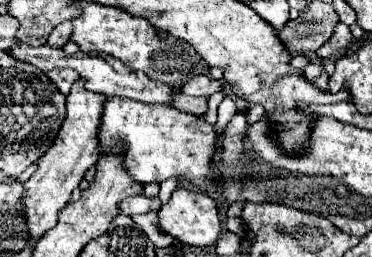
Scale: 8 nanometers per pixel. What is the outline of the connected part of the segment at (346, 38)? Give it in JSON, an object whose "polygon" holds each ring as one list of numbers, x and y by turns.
{"polygon":[[337,23,331,39,317,51,317,55,319,55,321,59,327,59,331,53,335,53,335,51,339,51,339,49,345,49,351,41,353,41,353,35,351,35,349,27,343,25,343,23]]}

